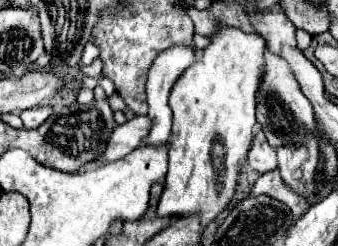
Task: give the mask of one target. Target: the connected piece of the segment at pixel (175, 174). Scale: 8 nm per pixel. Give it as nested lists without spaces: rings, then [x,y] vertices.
[[[219,24],[217,26],[219,32],[215,32],[211,38],[209,38],[209,46],[203,50],[201,54],[201,62],[197,60],[195,64],[191,64],[183,74],[181,78],[175,82],[173,90],[171,90],[171,98],[169,98],[169,104],[171,104],[171,110],[173,110],[173,134],[169,138],[169,172],[167,172],[167,180],[165,180],[165,190],[161,194],[161,200],[159,200],[159,206],[157,206],[157,214],[159,216],[189,216],[189,214],[199,214],[201,216],[201,224],[207,226],[225,206],[227,202],[231,200],[233,192],[235,192],[235,184],[237,184],[237,174],[239,174],[239,162],[247,156],[249,148],[251,148],[251,142],[253,142],[253,126],[257,122],[255,118],[255,108],[257,108],[257,92],[259,92],[259,86],[263,82],[263,74],[265,74],[265,48],[267,48],[267,40],[261,36],[261,34],[247,34],[243,30],[237,30],[237,28],[227,28],[227,24]]]

